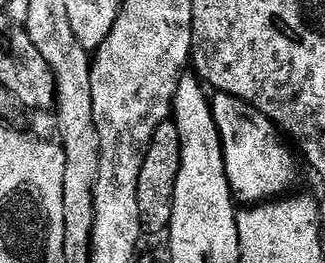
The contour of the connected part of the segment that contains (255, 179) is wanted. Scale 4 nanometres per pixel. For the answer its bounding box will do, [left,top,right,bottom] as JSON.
[210,93,296,201]

